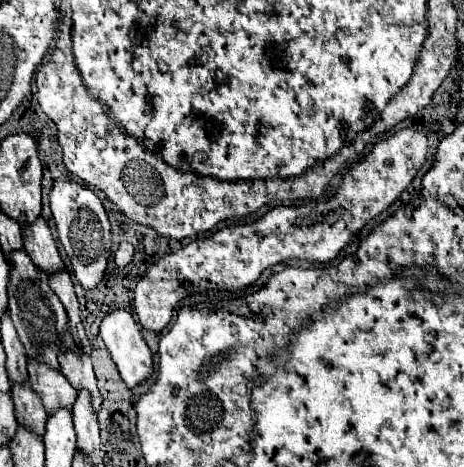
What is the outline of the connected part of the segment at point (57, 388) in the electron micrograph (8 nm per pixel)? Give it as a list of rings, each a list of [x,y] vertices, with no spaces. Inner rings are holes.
[[[30,359],[28,373],[30,373],[30,385],[42,397],[42,403],[48,413],[58,407],[74,405],[78,391],[74,391],[74,387],[70,387],[68,379],[62,375],[60,369],[52,369],[50,365]]]

